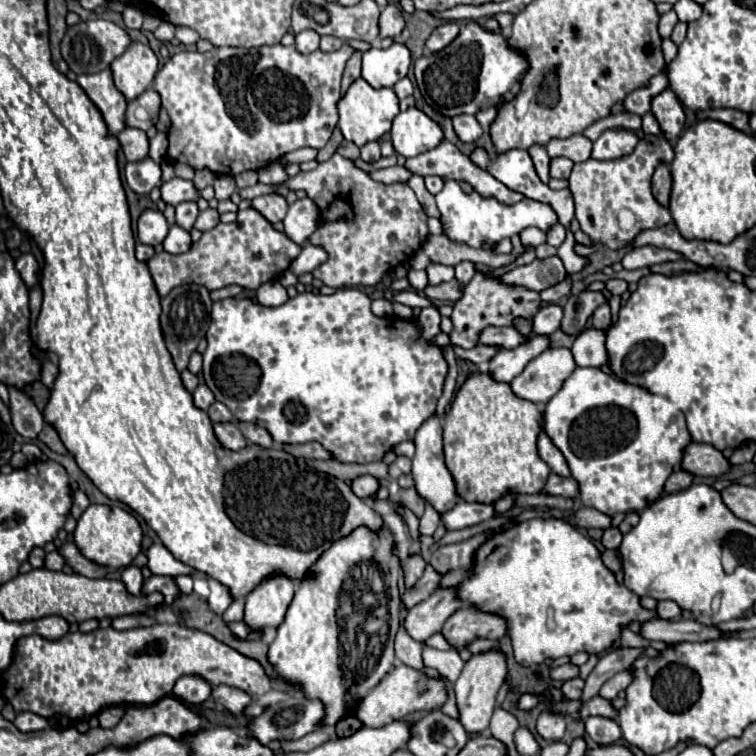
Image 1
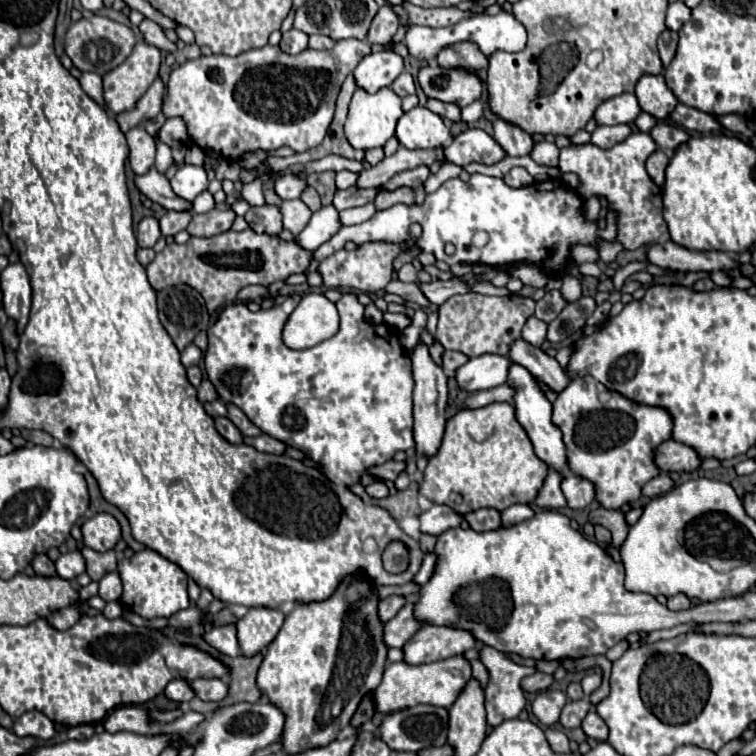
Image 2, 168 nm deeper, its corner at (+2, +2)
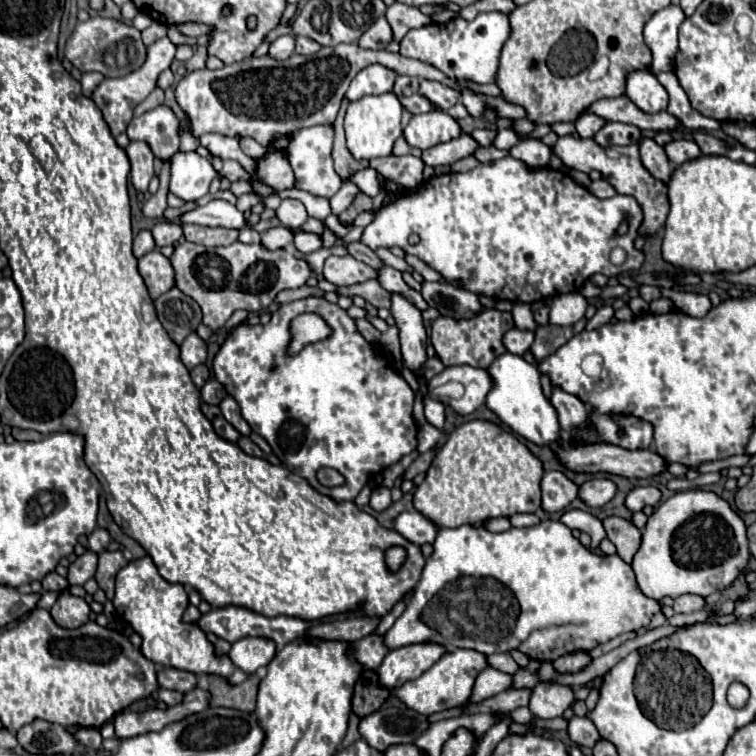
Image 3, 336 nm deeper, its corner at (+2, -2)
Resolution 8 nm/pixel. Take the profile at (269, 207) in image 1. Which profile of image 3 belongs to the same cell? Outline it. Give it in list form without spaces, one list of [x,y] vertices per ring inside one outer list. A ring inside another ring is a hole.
[[[282,225],[260,233],[260,237],[262,237],[262,245],[266,249],[282,249],[282,247],[292,245],[292,241],[294,241],[294,233]]]

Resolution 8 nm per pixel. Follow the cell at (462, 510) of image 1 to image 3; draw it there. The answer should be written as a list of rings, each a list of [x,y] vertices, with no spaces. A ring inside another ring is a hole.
[[[404,511],[396,519],[396,531],[404,535],[410,543],[424,545],[424,543],[434,543],[440,529],[420,511]]]

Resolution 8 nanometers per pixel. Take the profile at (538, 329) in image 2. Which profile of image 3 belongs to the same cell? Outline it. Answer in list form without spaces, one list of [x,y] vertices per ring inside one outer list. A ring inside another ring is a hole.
[[[510,329],[506,333],[506,349],[514,355],[524,355],[530,351],[534,343],[534,331],[522,331],[522,329]]]

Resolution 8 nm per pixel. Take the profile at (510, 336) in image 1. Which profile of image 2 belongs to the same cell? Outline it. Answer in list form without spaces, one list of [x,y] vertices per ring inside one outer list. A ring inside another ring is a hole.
[[[522,339],[512,343],[510,359],[514,363],[524,365],[536,379],[540,379],[554,393],[560,393],[570,383],[570,379],[566,377],[566,373],[562,371],[562,367],[554,357],[548,357],[542,349],[532,347]]]

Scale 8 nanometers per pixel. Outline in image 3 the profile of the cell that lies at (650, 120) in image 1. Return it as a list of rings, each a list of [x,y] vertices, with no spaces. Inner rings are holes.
[[[680,139],[680,141],[670,141],[664,145],[664,151],[668,155],[668,159],[674,163],[674,165],[682,165],[684,161],[688,159],[694,159],[700,155],[700,149],[694,141],[688,141],[688,139]]]

